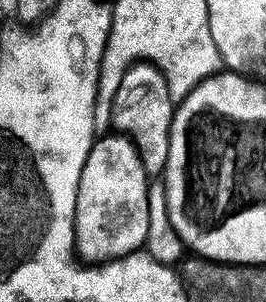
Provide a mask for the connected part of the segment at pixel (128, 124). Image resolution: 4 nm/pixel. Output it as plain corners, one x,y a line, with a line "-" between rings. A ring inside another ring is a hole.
137,63
124,72
124,78
115,89
116,94
112,97
112,121
117,126
113,126
123,136
131,137
148,174
163,174
168,154
168,132
174,108
172,91
168,87
167,79
155,65

